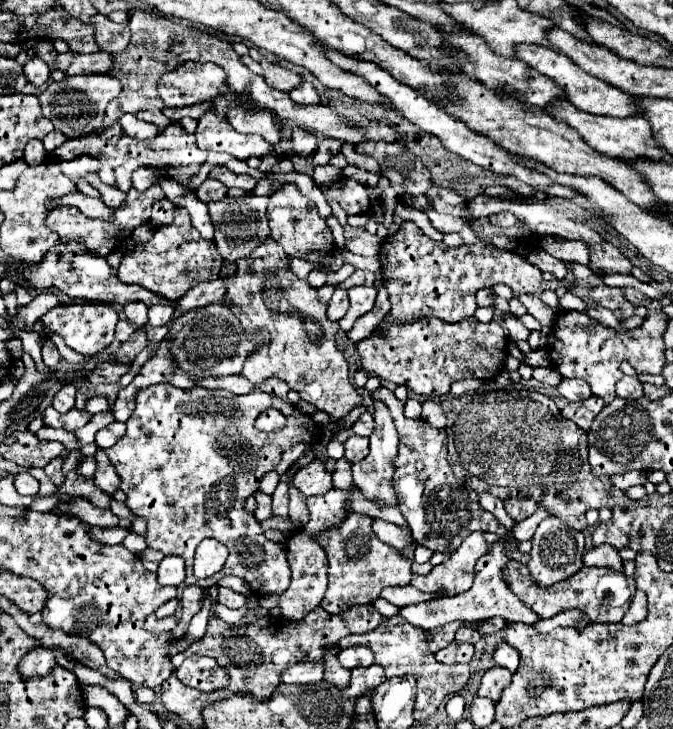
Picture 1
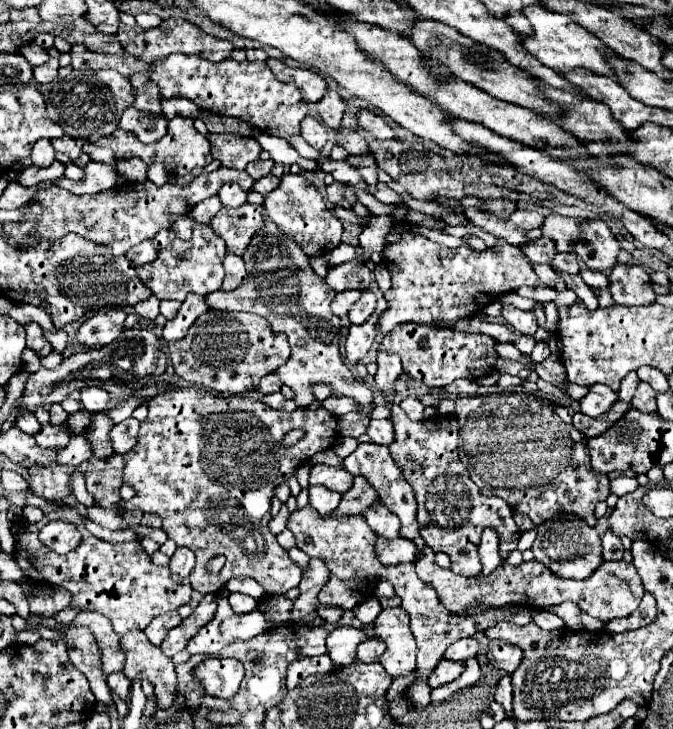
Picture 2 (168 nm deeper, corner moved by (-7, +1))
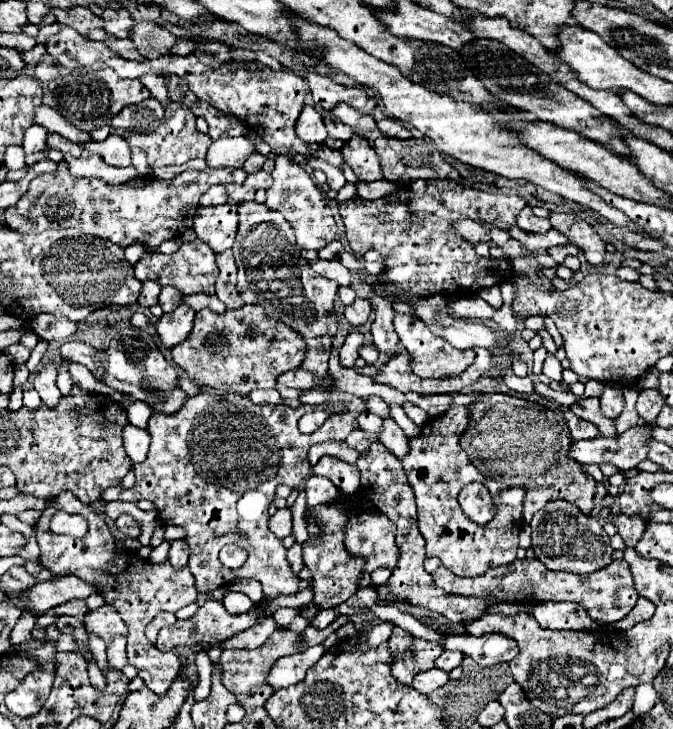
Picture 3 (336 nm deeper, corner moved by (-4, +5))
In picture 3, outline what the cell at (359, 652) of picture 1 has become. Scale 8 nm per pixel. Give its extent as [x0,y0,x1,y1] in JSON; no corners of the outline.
[368,623,394,645]

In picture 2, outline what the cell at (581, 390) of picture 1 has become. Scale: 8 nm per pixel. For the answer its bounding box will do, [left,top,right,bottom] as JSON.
[579,383,617,417]

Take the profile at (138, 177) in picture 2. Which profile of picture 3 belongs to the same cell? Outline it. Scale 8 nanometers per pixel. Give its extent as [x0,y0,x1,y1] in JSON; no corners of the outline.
[84,135,130,167]

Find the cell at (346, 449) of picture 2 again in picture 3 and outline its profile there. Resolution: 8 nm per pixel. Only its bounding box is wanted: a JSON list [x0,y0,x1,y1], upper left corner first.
[346,429,372,453]

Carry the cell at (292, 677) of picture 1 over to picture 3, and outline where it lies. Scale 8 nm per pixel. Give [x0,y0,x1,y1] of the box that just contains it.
[266,645,324,689]

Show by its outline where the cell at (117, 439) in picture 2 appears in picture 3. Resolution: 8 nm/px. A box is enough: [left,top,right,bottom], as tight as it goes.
[124,425,150,463]

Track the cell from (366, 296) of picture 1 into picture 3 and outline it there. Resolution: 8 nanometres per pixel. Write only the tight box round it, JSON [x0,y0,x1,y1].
[344,299,372,327]

